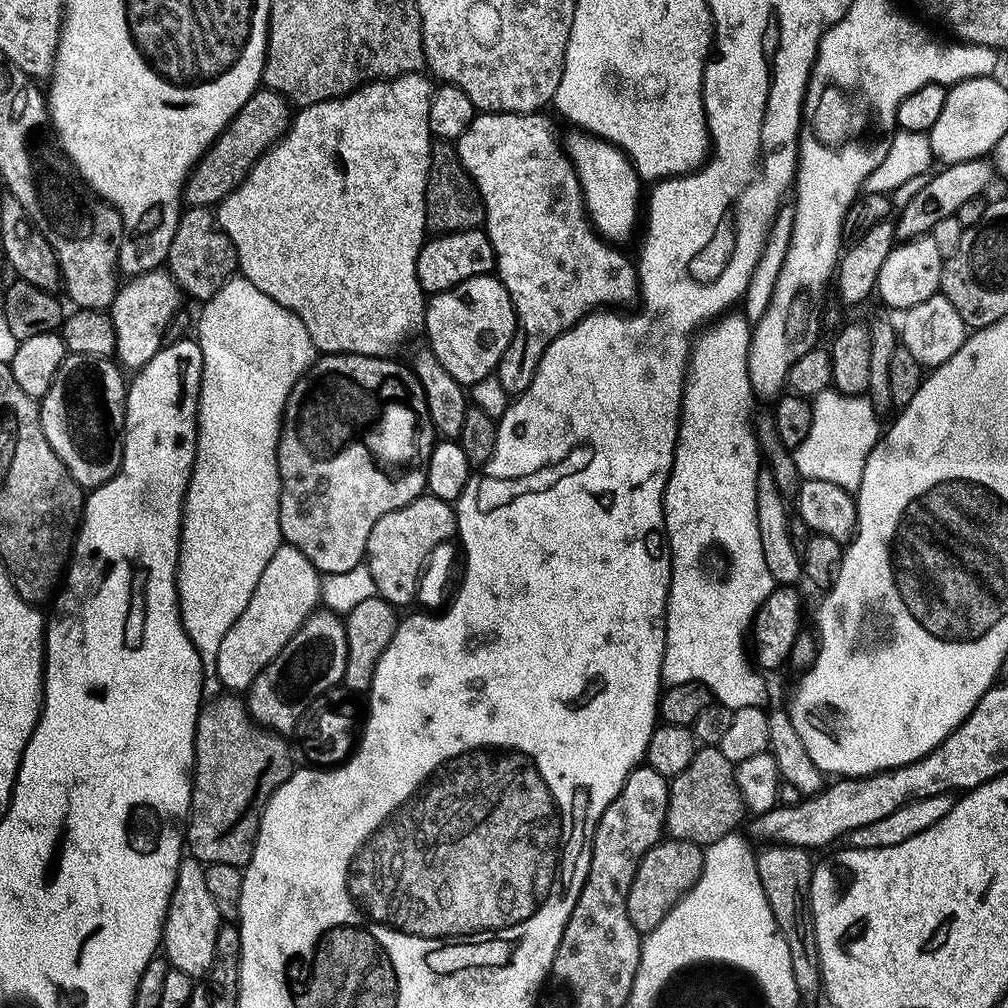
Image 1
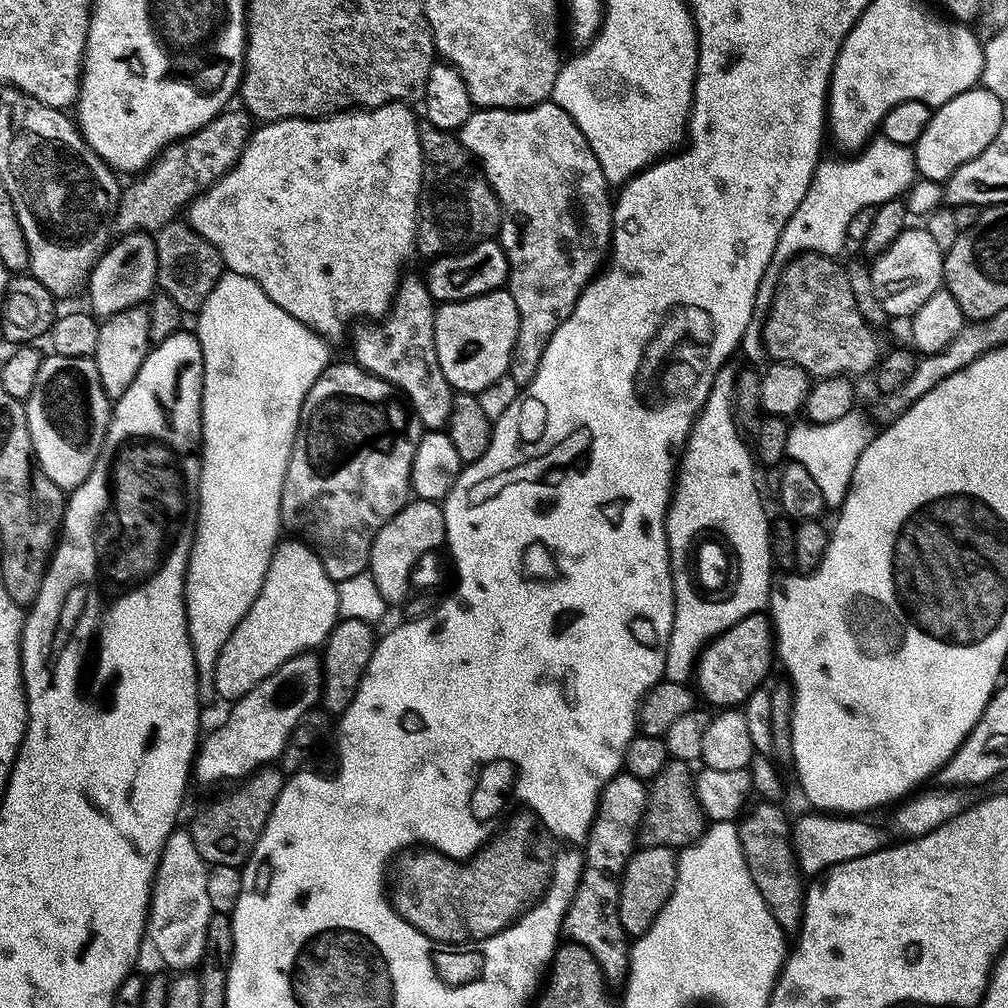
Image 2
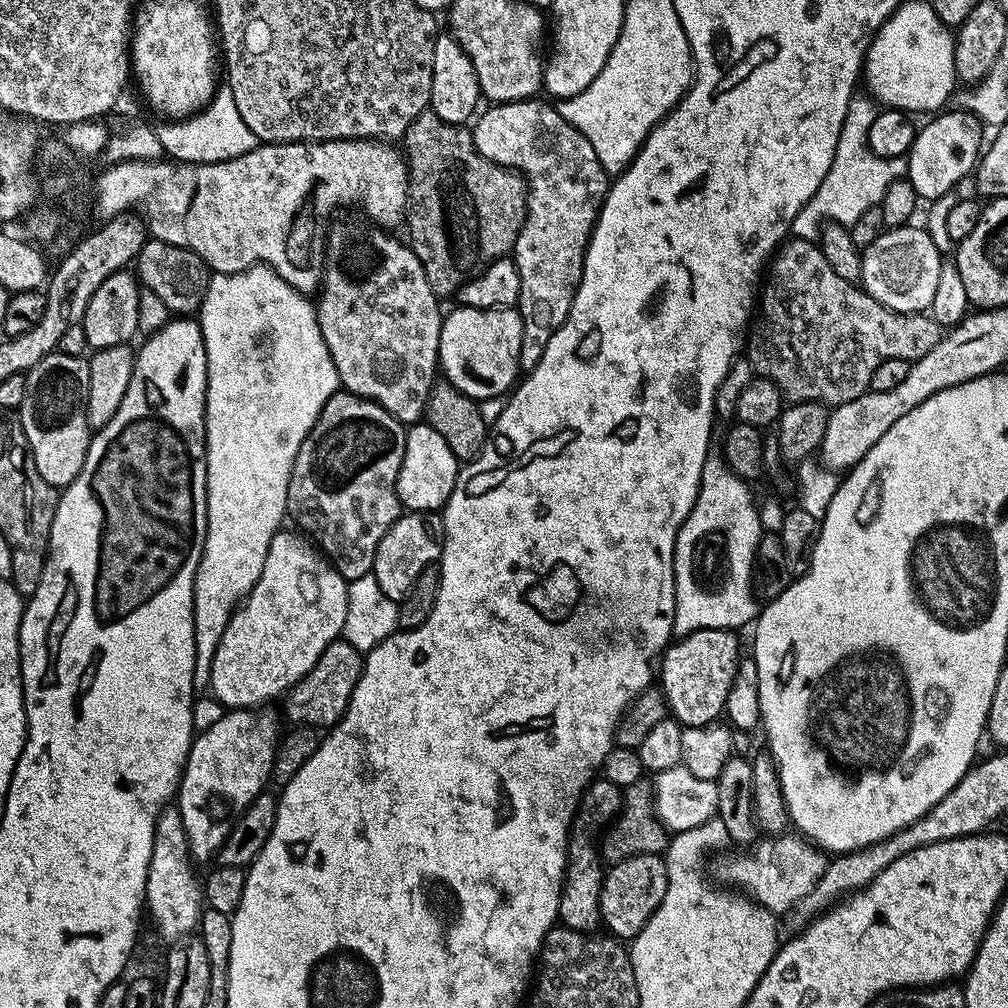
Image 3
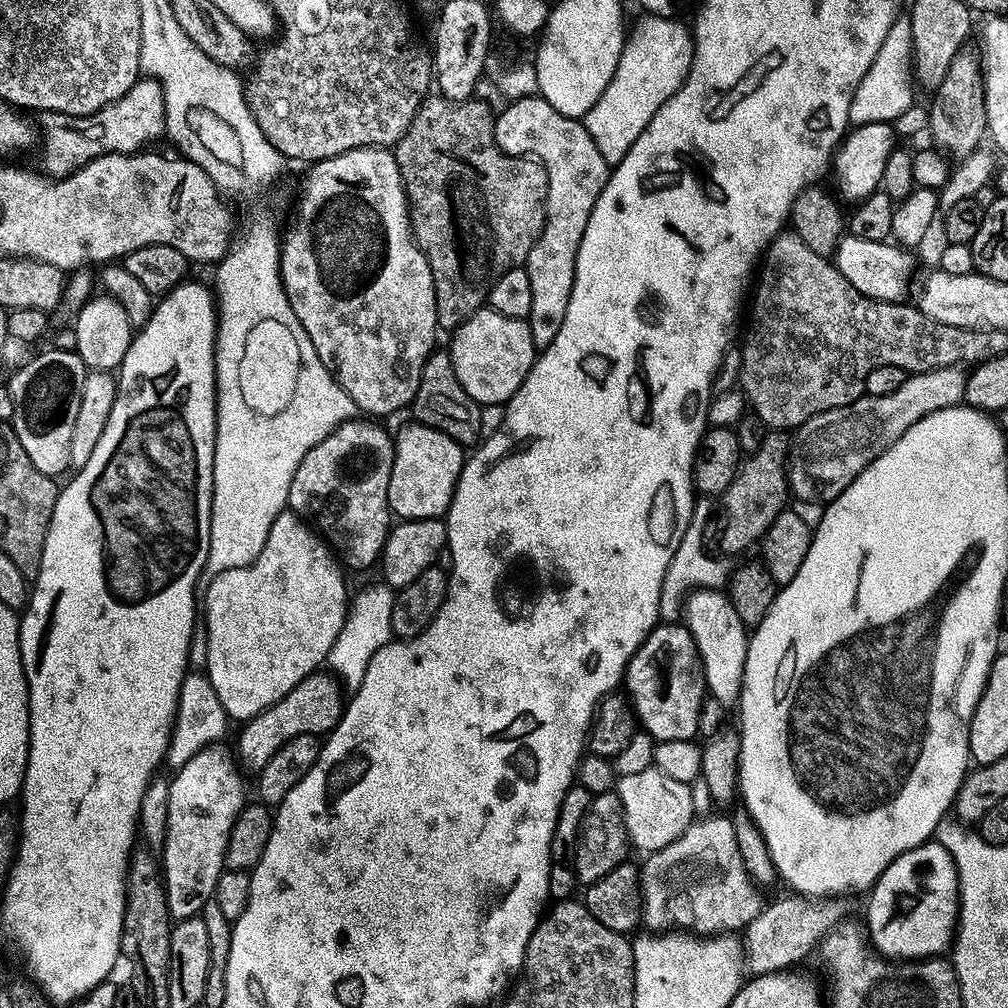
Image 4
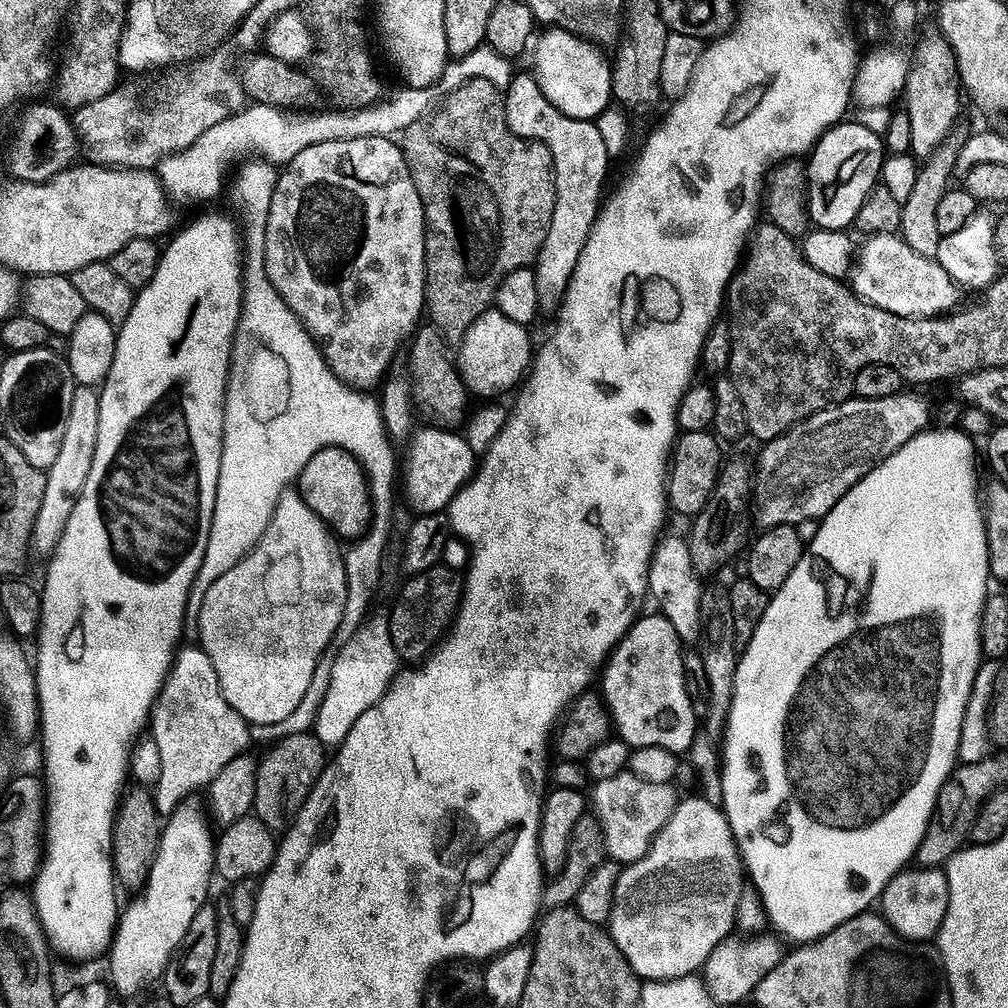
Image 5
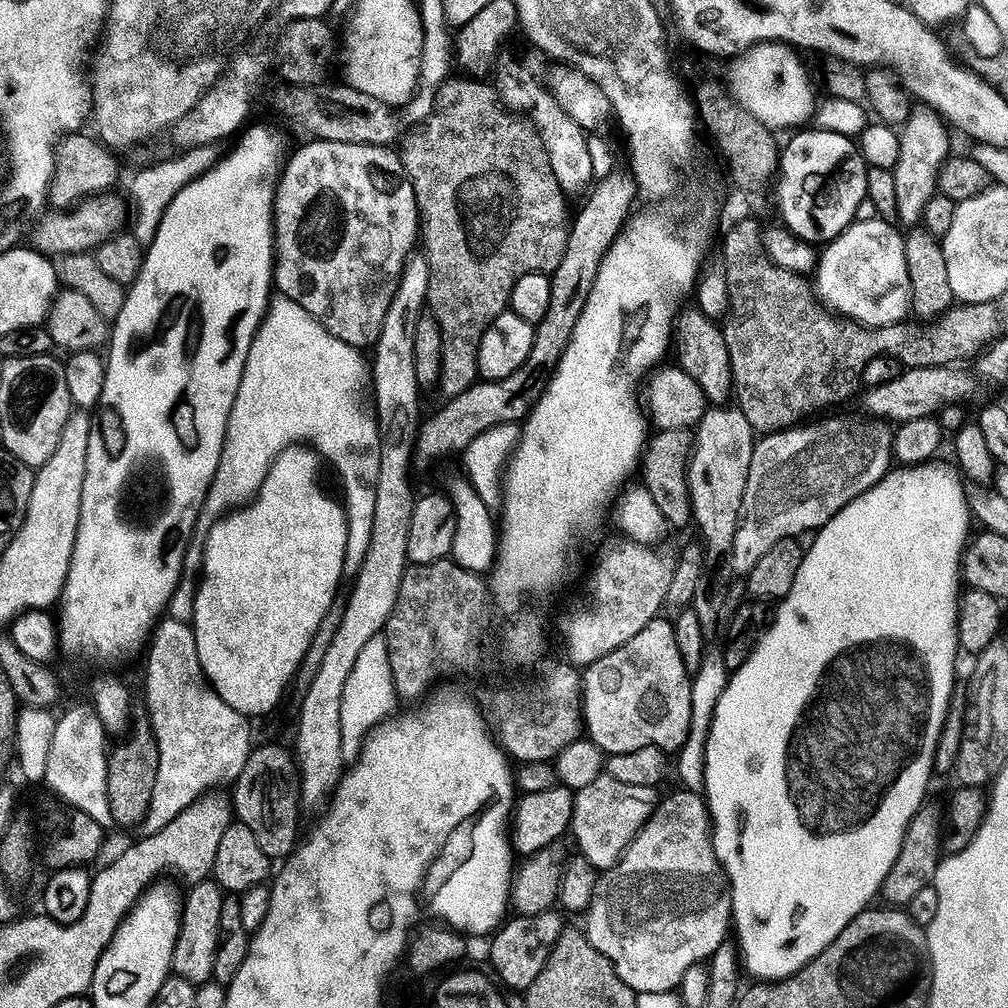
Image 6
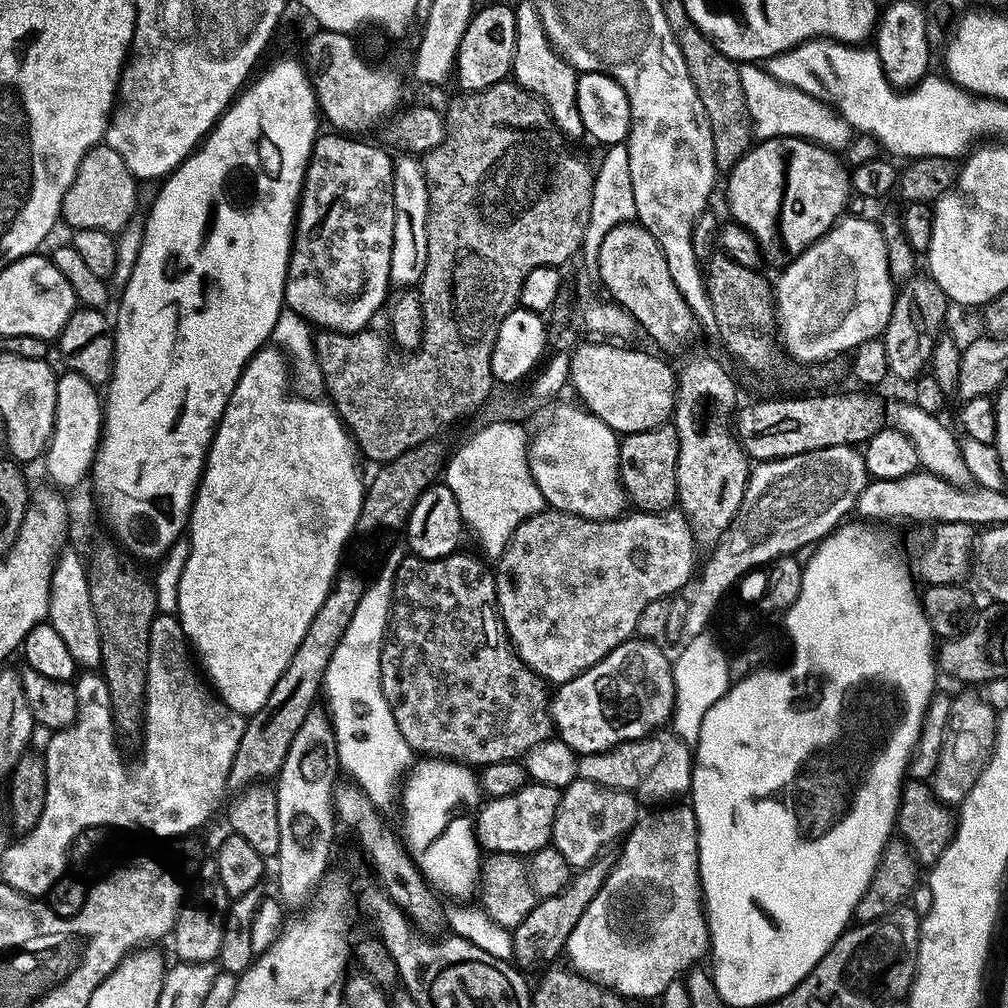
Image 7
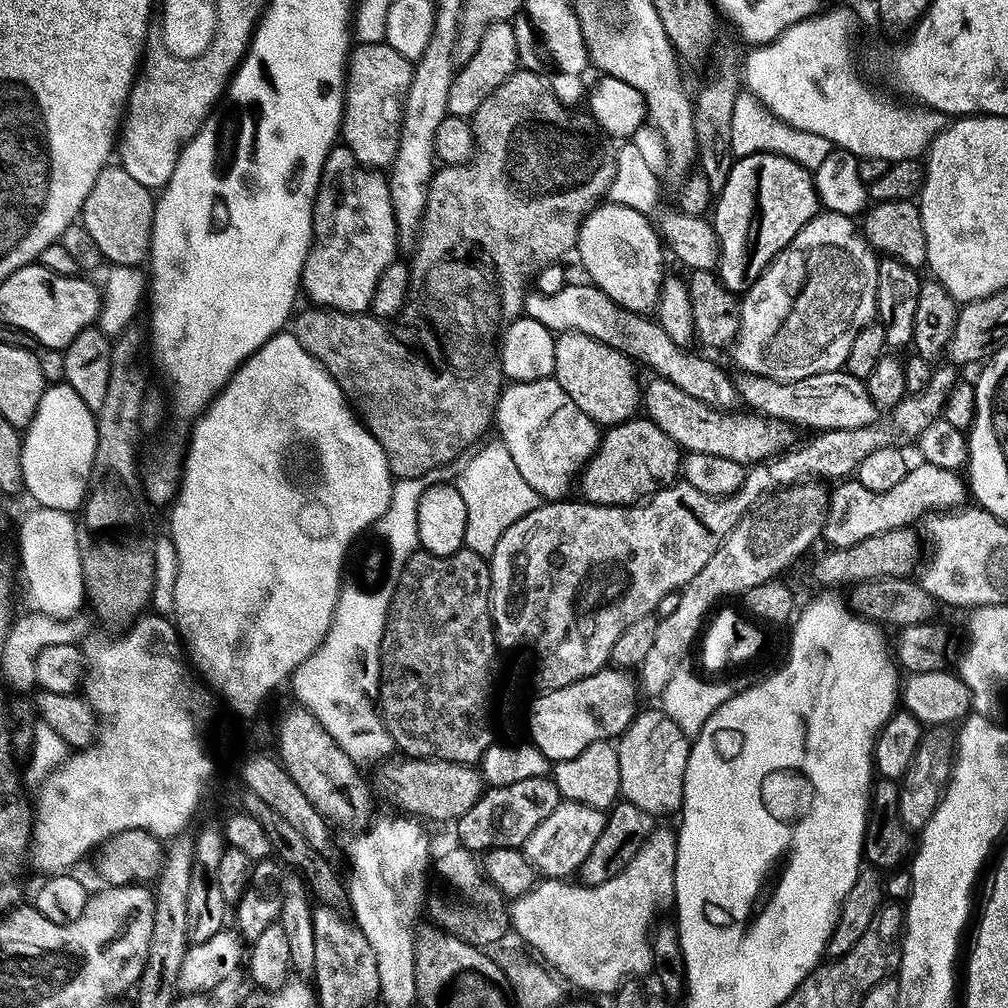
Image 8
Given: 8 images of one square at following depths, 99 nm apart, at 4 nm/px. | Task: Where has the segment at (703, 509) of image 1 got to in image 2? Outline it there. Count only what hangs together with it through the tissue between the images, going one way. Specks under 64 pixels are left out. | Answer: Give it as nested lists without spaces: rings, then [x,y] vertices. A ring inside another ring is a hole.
[[[725,366],[717,373],[700,413],[696,415],[696,421],[692,423],[692,428],[688,432],[688,438],[684,441],[684,447],[678,456],[678,467],[674,473],[674,483],[672,485],[672,499],[668,501],[668,512],[664,515],[664,533],[668,539],[668,559],[672,578],[672,598],[674,601],[672,610],[672,629],[670,630],[670,638],[666,641],[666,647],[664,649],[664,676],[679,684],[685,683],[685,681],[693,675],[697,660],[700,657],[700,652],[703,651],[705,645],[708,644],[709,641],[712,641],[718,635],[722,635],[728,627],[734,626],[742,617],[763,611],[765,606],[769,603],[772,593],[770,566],[773,567],[774,559],[770,547],[770,517],[768,518],[767,514],[764,513],[764,504],[760,501],[759,490],[756,489],[757,465],[754,463],[753,453],[750,451],[749,445],[748,448],[744,445],[744,440],[740,437],[740,433],[742,432],[737,425],[737,418],[734,415],[734,391],[736,388],[737,373],[733,370],[731,372],[730,369],[731,367]],[[707,528],[713,528],[714,531],[721,532],[721,534],[724,535],[724,540],[728,543],[730,548],[730,554],[728,556],[729,568],[712,568],[711,564],[708,562],[698,562],[695,556],[696,550],[692,547],[692,539],[694,539],[699,532],[706,531]]]

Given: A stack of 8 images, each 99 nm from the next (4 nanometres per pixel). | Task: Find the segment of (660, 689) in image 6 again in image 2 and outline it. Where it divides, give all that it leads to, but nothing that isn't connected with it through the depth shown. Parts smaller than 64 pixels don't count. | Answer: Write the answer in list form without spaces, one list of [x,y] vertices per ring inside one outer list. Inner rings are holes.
[[[761,611],[742,617],[722,635],[705,645],[694,669],[697,691],[716,708],[734,708],[743,705],[757,691],[774,660],[774,629],[769,617]]]

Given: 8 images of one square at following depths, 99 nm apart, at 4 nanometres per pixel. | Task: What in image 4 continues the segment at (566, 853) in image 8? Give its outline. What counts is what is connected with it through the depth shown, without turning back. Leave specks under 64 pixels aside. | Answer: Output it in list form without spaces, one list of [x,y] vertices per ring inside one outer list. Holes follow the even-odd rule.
[[[654,766],[641,773],[624,775],[617,779],[616,793],[620,800],[624,826],[629,843],[644,854],[664,849],[676,841],[694,822],[694,796],[691,785],[664,775]]]

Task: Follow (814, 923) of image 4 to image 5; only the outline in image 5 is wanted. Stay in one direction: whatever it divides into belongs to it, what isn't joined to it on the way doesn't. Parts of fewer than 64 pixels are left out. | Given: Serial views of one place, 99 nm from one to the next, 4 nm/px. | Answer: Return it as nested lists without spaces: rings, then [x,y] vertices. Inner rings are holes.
[[[752,934],[747,937],[749,940],[744,941],[732,936],[718,942],[718,946],[710,950],[702,969],[702,979],[716,1006],[740,1004],[744,999],[747,1001],[758,986],[758,982],[762,982],[762,978],[766,978],[766,974],[770,974],[770,970],[778,966],[778,962],[786,954],[786,948],[783,948],[785,945],[775,935],[772,935],[773,937],[766,935]]]

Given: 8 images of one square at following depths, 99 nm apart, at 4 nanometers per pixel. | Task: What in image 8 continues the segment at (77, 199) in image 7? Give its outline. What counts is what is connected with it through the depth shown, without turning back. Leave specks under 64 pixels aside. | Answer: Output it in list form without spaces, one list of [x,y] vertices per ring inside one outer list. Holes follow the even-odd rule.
[[[112,162],[101,170],[98,178],[94,178],[94,186],[90,186],[90,194],[86,194],[78,220],[109,265],[134,267],[143,265],[149,255],[155,209],[150,189],[142,186],[142,182],[137,182],[131,174],[126,174],[119,163]]]

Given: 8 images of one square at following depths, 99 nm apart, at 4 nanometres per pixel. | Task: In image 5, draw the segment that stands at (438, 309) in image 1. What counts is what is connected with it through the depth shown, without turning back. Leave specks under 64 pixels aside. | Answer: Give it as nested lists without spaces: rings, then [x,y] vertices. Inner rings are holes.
[[[495,310],[482,313],[472,323],[458,345],[460,377],[467,384],[469,393],[496,398],[499,392],[508,392],[512,387],[515,389],[525,379],[534,360],[534,344],[532,348],[528,332],[525,325],[510,322],[506,314]]]

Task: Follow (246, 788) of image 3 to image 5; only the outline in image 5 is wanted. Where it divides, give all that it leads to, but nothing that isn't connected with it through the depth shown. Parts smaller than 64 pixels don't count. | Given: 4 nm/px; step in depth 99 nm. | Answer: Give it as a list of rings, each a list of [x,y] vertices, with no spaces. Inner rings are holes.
[[[196,798],[185,799],[163,821],[158,854],[154,858],[154,866],[150,866],[142,895],[129,899],[132,901],[128,909],[119,913],[110,951],[106,956],[107,979],[117,997],[136,996],[151,980],[159,981],[163,977],[164,967],[178,942],[182,942],[186,930],[190,930],[194,914],[198,914],[198,910],[209,903],[208,883],[214,880],[216,840],[214,832],[212,836],[213,825],[206,819],[201,801],[199,804],[192,799]]]

